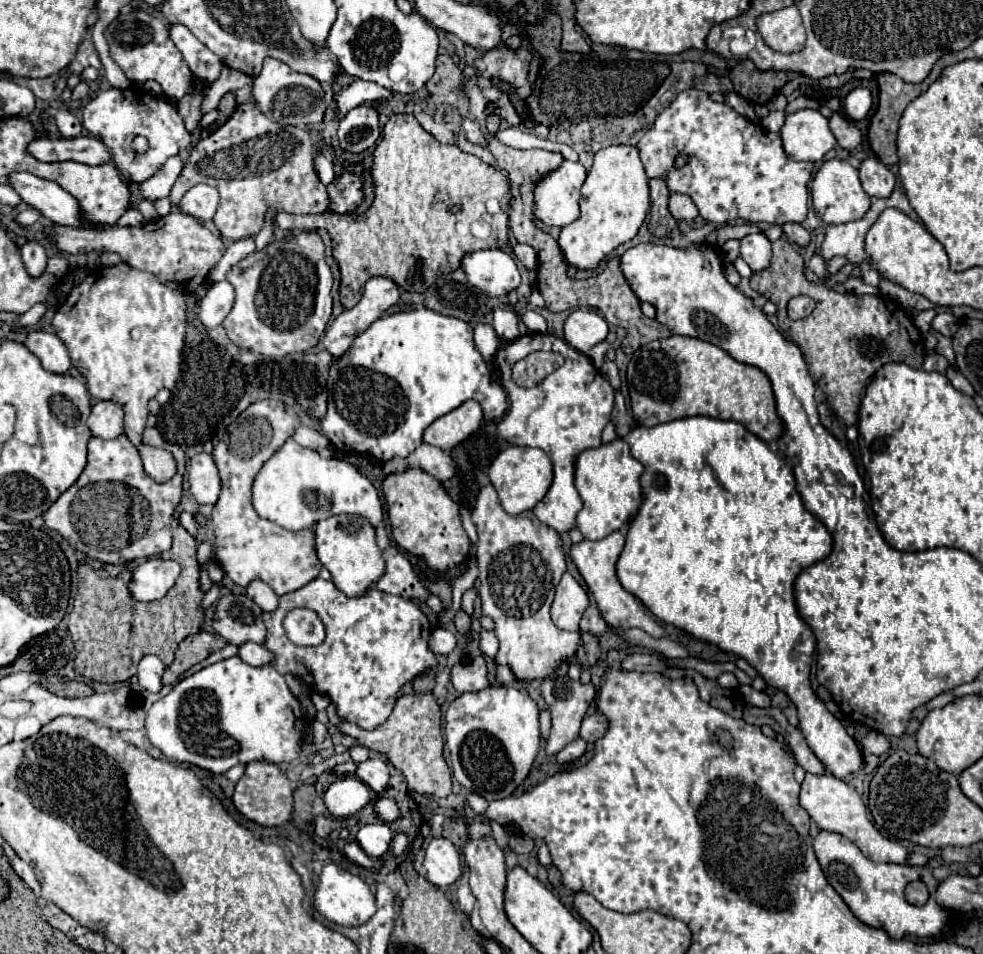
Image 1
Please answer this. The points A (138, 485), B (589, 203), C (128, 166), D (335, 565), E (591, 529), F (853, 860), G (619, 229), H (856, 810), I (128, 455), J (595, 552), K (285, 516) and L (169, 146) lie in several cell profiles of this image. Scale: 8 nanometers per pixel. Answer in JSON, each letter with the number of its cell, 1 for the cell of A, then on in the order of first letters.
{"A":1,"B":2,"C":3,"D":4,"E":5,"F":6,"G":2,"H":7,"I":1,"J":8,"K":9,"L":3}

